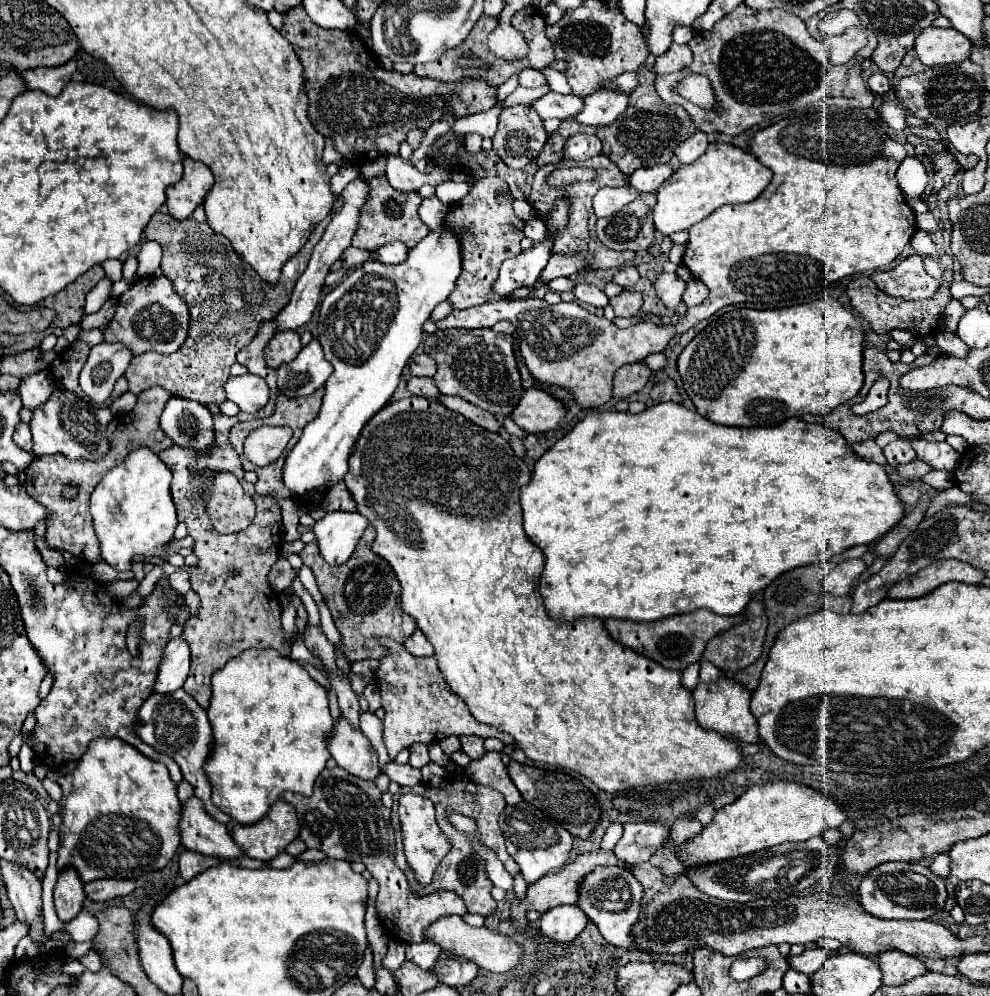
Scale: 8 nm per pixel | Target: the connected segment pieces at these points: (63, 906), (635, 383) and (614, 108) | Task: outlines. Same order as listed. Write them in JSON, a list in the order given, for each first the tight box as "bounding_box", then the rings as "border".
[{"bounding_box":[54,867,86,923],"border":[[[72,867],[60,871],[58,883],[54,889],[54,907],[62,923],[68,923],[82,911],[82,903],[86,899],[82,887],[84,883],[80,881],[78,873]]]},{"bounding_box":[612,363,652,399],"border":[[[644,363],[622,365],[614,375],[614,389],[612,389],[614,399],[624,399],[624,397],[640,391],[648,383],[650,375],[652,375],[652,371]]]},{"bounding_box":[574,89,628,125],"border":[[[600,89],[584,97],[584,111],[574,119],[584,125],[610,125],[628,107],[628,95],[612,89]]]}]

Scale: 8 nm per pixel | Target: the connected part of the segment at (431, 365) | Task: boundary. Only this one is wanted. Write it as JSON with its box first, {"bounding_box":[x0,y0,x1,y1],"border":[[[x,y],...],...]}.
{"bounding_box":[410,353,436,377],"border":[[[416,353],[410,361],[410,373],[412,375],[426,375],[426,377],[432,377],[436,373],[436,363],[434,359],[430,359],[428,355],[424,353]]]}

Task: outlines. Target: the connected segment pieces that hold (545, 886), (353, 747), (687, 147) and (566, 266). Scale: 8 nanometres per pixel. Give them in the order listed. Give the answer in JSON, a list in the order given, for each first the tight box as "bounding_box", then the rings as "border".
[{"bounding_box":[510,849,618,931],"border":[[[598,849],[598,851],[590,851],[590,853],[580,855],[574,863],[566,865],[566,869],[562,869],[562,871],[558,871],[558,873],[548,873],[548,875],[544,875],[540,881],[536,881],[534,885],[530,885],[526,897],[524,897],[522,901],[518,901],[518,905],[512,905],[512,907],[510,907],[510,921],[514,923],[514,927],[516,927],[518,931],[526,929],[526,927],[528,927],[526,913],[532,911],[532,909],[538,909],[540,913],[546,913],[548,909],[558,907],[558,905],[564,905],[564,903],[576,903],[576,897],[578,897],[578,885],[580,885],[582,877],[584,877],[588,871],[592,871],[596,865],[618,865],[618,859],[614,857],[612,851],[602,851],[602,849]]]},{"bounding_box":[326,715,378,781],"border":[[[340,715],[340,723],[334,723],[326,737],[328,751],[334,761],[348,773],[374,781],[378,777],[378,757],[368,737],[356,729],[346,717]]]},{"bounding_box":[676,131,708,163],"border":[[[696,131],[692,137],[682,141],[676,149],[676,157],[680,163],[694,163],[708,147],[708,135],[704,131]]]},{"bounding_box":[536,255,580,287],"border":[[[552,255],[552,259],[544,267],[544,271],[540,273],[540,279],[536,281],[536,287],[548,285],[556,277],[576,275],[578,273],[578,261],[580,261],[580,257],[576,257],[576,255],[572,255],[572,257],[570,255]]]}]

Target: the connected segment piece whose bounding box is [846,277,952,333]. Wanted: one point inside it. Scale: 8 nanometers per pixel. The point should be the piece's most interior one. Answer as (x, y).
(884, 313)

